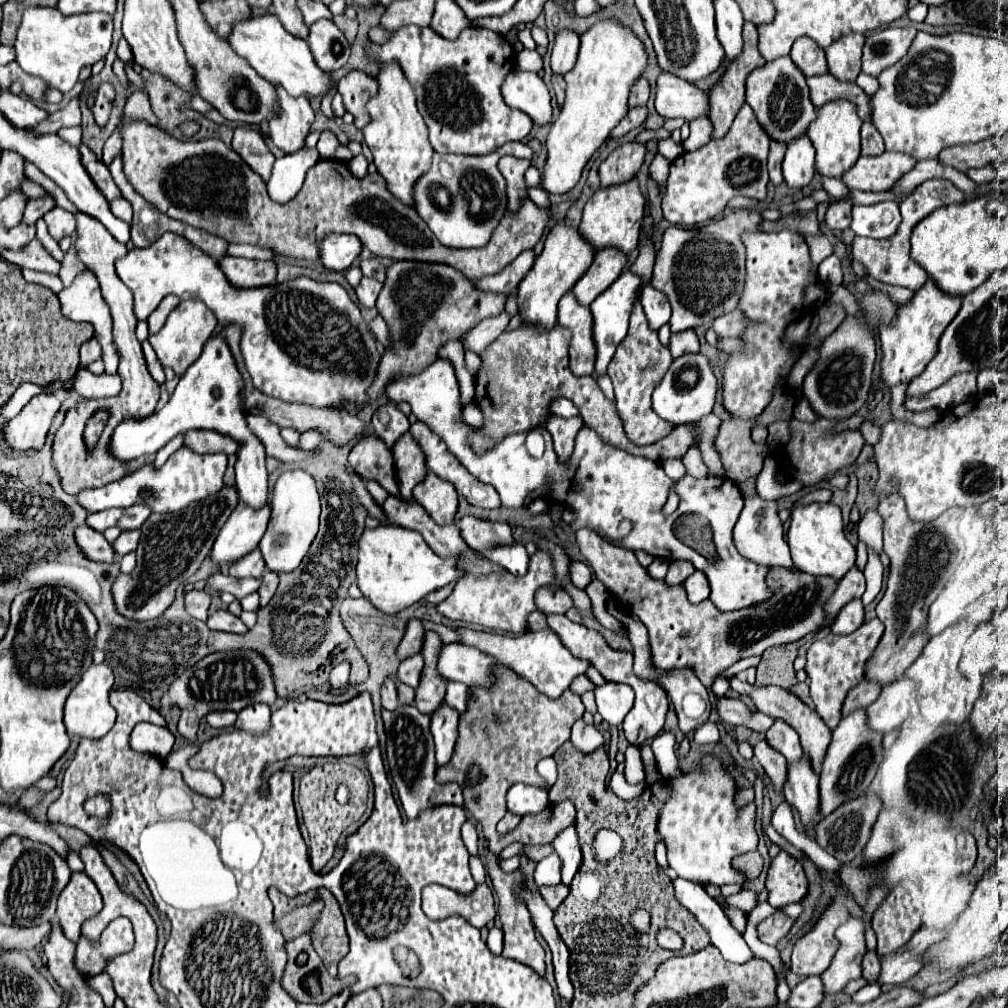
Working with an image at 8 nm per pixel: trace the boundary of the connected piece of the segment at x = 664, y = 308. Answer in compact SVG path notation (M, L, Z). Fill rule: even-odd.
M646 284L644 290L642 290L642 296L640 296L640 302L642 302L644 314L648 318L648 326L654 332L658 332L664 324L668 324L672 308L670 308L670 302L664 294L660 294L650 284Z

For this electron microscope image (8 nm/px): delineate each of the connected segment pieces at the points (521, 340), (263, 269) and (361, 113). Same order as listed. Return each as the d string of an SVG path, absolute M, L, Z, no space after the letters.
M522 324L520 328L516 330L508 330L504 332L496 342L492 342L482 354L482 364L476 372L476 404L484 416L484 424L480 428L476 428L470 438L468 438L468 444L472 446L474 454L484 454L488 452L490 448L494 448L498 442L502 442L506 436L510 434L516 434L516 432L528 432L528 430L534 430L538 428L540 424L546 422L546 418L550 416L550 402L556 400L556 398L568 398L574 402L574 406L580 410L580 414L584 416L584 424L588 428L592 428L604 442L616 446L616 448L622 448L626 450L628 454L634 454L634 456L644 456L648 460L660 460L660 464L668 458L682 458L688 448L692 448L696 444L696 430L692 424L688 426L678 426L676 430L672 430L666 438L662 438L660 442L652 444L652 446L636 446L632 444L626 434L624 434L624 428L622 428L622 420L614 408L614 404L602 394L602 390L598 388L596 380L594 378L578 378L574 376L570 370L568 370L568 348L570 348L570 330L562 328L562 326L554 326L552 330L540 330L536 328L534 324Z
M224 256L222 260L218 260L218 264L234 288L270 286L276 280L276 264L272 260Z
M350 72L338 82L338 92L344 98L346 110L354 116L354 124L358 130L364 130L364 126L370 122L370 116L366 112L366 102L376 96L378 82L366 76L364 72Z

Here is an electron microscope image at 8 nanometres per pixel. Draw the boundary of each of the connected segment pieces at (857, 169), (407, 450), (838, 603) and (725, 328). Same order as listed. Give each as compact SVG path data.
M880 154L874 158L860 158L848 174L844 174L842 182L850 190L864 192L886 192L890 190L906 172L914 168L916 160L908 154Z
M406 432L392 448L396 476L400 482L400 494L404 500L412 498L412 488L426 478L426 458L418 442Z
M852 568L852 570L838 582L836 592L826 600L826 604L824 604L824 622L822 622L822 626L818 626L818 628L830 626L832 620L836 618L836 614L840 612L840 608L842 608L844 604L848 604L850 600L854 600L854 598L862 598L864 590L866 590L864 574L862 574L858 568Z
M732 310L714 320L714 332L718 336L734 336L736 338L744 332L746 326L748 326L748 318L744 318L744 314L740 314L740 310Z

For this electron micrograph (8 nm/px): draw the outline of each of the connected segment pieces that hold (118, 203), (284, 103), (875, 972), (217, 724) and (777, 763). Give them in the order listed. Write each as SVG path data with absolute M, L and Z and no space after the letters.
M114 198L110 202L110 210L112 210L112 214L116 218L120 218L120 220L130 224L130 220L132 220L132 206L128 206L128 202L124 198Z
M280 88L276 92L280 98L280 118L272 118L270 138L284 154L300 152L314 122L314 110L306 98L292 98Z
M866 952L862 976L864 976L868 982L878 982L878 976L880 976L880 960L878 960L878 954Z
M216 712L216 714L208 714L208 724L212 728L228 728L232 726L236 720L234 712Z
M764 740L756 744L754 756L762 764L766 776L770 778L770 782L774 786L774 790L776 792L782 792L784 790L784 782L786 782L786 774L788 774L788 768L786 768L784 758L780 758L780 754L776 754L776 750L772 750L768 746L768 742L764 742Z

